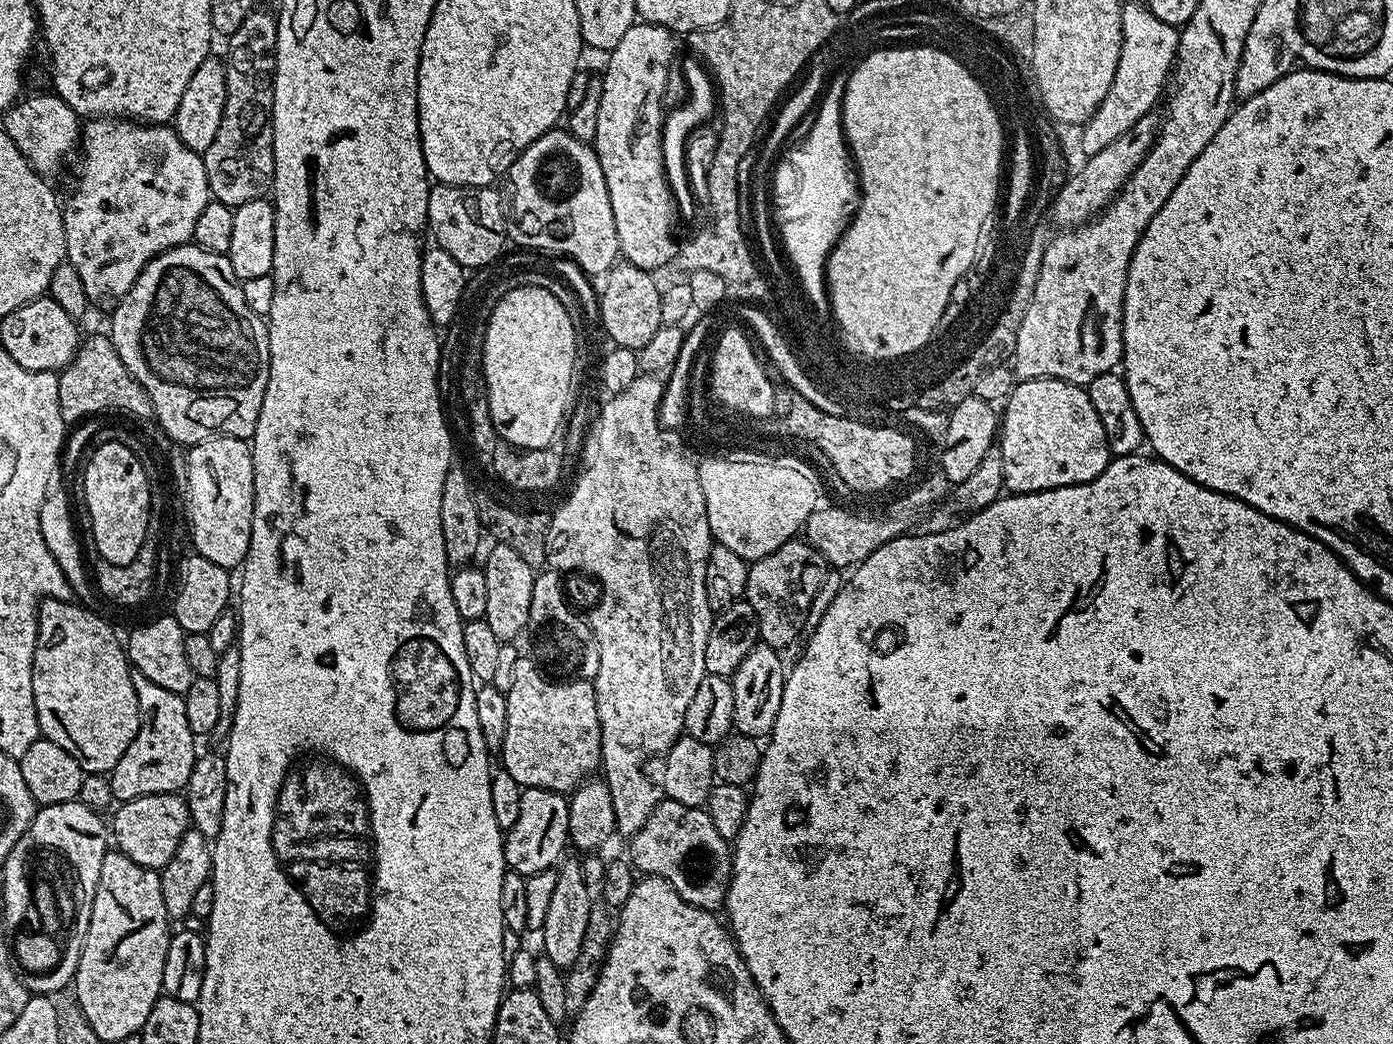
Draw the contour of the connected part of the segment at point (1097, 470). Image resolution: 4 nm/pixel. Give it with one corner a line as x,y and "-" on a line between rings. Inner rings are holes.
1052,377
1020,380
1015,390
1008,395
1007,400
1003,401
1002,419
998,424
998,447
1001,452
1002,470
1004,471
1003,487
1012,494
1019,494
1021,492
1045,492
1051,488
1065,488
1066,486
1074,486
1075,484
1085,484
1094,478
1098,478
1098,474
1102,474
1110,462
1106,433
1102,431
1102,422
1098,418
1098,410
1094,410
1094,402
1090,402
1087,387
1080,387
1068,381
1055,380

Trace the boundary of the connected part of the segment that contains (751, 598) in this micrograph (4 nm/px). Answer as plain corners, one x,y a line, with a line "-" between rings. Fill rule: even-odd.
804,538
787,540
785,544
778,546
778,550
774,550
774,554
766,554
766,558
751,561
743,599
748,600
750,606
754,606
754,614
758,614
758,630
763,643
781,650
801,639
800,631
805,631
810,606
820,592
820,587
826,583
829,571
830,565
824,555

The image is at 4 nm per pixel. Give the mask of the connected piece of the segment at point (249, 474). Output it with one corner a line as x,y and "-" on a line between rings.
214,436
187,449
189,492
186,516
192,520
190,544
195,555
210,558
214,566
236,570
243,565
254,514
254,466
249,441
233,436

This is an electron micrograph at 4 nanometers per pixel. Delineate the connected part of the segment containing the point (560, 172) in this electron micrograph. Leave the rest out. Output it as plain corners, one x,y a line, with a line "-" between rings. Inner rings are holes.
557,126
542,134
530,146
519,149
516,161
508,168
508,196
506,192
506,219
508,238
514,245
541,248
544,252
561,252
569,256
584,272
603,277
617,263
620,256
618,230
614,226
614,210
602,178
602,166
591,143
574,138
571,132

